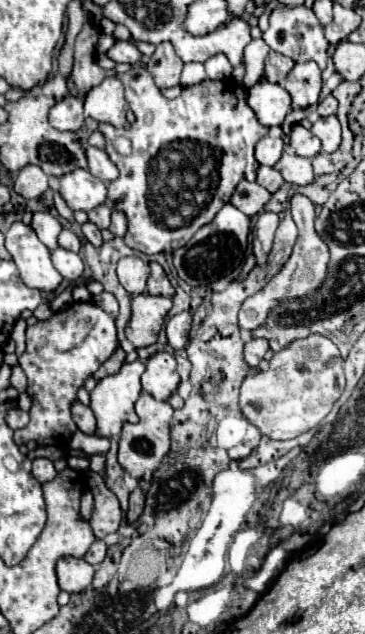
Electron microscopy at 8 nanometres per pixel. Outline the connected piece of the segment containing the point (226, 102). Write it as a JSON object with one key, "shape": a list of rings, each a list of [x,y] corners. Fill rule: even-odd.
{"shape":[[[86,21],[76,37],[76,57],[70,79],[76,83],[76,89],[78,85],[100,85],[106,77],[120,79],[126,103],[136,115],[128,131],[106,123],[98,127],[106,139],[106,153],[120,171],[118,179],[108,183],[108,201],[122,211],[128,221],[124,235],[128,247],[146,255],[174,251],[186,245],[200,227],[212,221],[222,205],[230,201],[242,179],[256,179],[258,161],[254,159],[254,145],[268,129],[258,123],[246,103],[246,91],[236,89],[234,79],[206,79],[198,85],[184,87],[180,97],[166,99],[144,65],[134,65],[128,73],[98,67],[92,61],[98,37],[100,27]],[[120,135],[132,141],[130,157],[118,155],[112,147],[112,139]]]}

